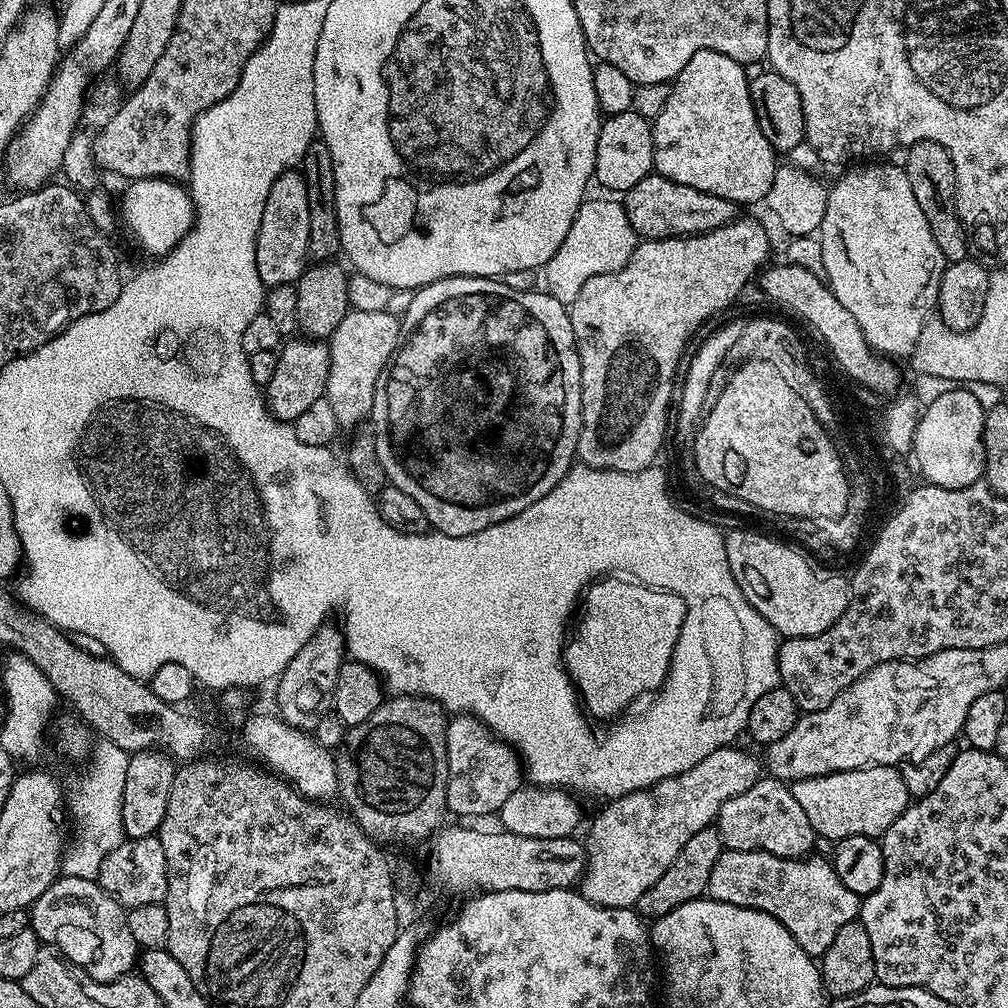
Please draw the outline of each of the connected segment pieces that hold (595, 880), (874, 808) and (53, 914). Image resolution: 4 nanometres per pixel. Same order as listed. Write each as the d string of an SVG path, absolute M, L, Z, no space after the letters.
M729 746L714 750L714 754L702 758L698 766L678 774L674 778L666 778L652 788L644 788L641 792L631 792L617 800L611 800L592 820L586 839L586 867L584 876L578 885L581 896L603 908L635 909L638 898L666 874L670 862L682 854L682 846L694 838L698 830L709 827L715 821L718 810L722 810L722 802L750 790L756 780L761 779L762 764L748 752L737 746Z
M873 764L825 776L811 776L791 785L795 800L802 805L817 837L835 842L851 836L883 837L893 822L907 810L910 797L900 768L890 764Z
M61 875L30 906L30 927L41 945L54 946L71 964L77 964L87 976L103 984L121 980L137 967L138 949L134 934L130 934L128 913L124 905L105 892L96 880Z

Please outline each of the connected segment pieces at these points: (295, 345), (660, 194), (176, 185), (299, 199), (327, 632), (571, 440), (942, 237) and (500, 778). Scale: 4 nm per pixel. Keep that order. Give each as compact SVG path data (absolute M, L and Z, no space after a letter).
M311 338L296 339L289 339L279 349L274 378L270 378L270 382L263 389L269 412L281 422L296 421L298 414L303 414L313 402L325 399L328 390L330 354L327 343Z
M659 174L642 178L638 186L623 193L622 203L626 218L630 218L630 226L637 237L646 240L697 236L710 230L718 230L718 226L726 226L738 216L738 206L734 201L718 198L702 190L694 190L694 186L682 186Z
M163 178L134 180L127 185L124 197L118 200L118 216L124 219L136 244L151 258L163 258L172 247L191 230L194 223L194 205L189 189L183 183Z
M296 170L282 173L274 186L270 186L256 239L258 278L262 278L265 289L295 284L310 263L310 198L306 198L307 189L303 175Z
M329 626L317 628L316 633L290 658L286 670L275 681L276 708L281 720L285 720L290 726L315 730L318 722L329 711L334 686L338 682L340 668L346 663L346 645L343 635Z
M451 276L417 288L411 293L412 301L402 312L400 342L396 353L383 374L378 378L370 428L375 433L378 458L385 468L387 483L405 494L410 494L426 514L429 525L443 536L469 536L478 534L503 520L522 514L538 502L560 481L577 459L576 447L582 414L580 389L580 355L576 349L576 335L568 317L569 309L547 291L523 292L506 286L503 279L491 276Z
M929 140L907 145L907 152L908 157L902 160L902 167L910 182L910 190L914 190L914 198L918 198L922 214L926 214L926 222L930 222L930 234L934 234L938 250L942 250L948 264L957 264L969 259L967 230L964 229L956 209L954 162L950 162L950 154L946 154L946 150L938 146L938 142Z
M456 714L447 721L444 729L446 738L446 762L448 777L446 778L447 811L456 816L488 816L499 813L502 802L514 794L514 790L522 784L522 761L513 745L505 744L499 738L487 738L485 729L478 726L478 721L471 714Z

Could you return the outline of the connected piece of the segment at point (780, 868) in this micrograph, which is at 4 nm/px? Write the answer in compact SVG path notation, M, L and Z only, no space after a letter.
M725 850L710 870L707 895L718 902L762 910L778 918L808 956L823 958L838 930L859 917L862 898L838 878L831 859L816 855L791 860L758 850Z

